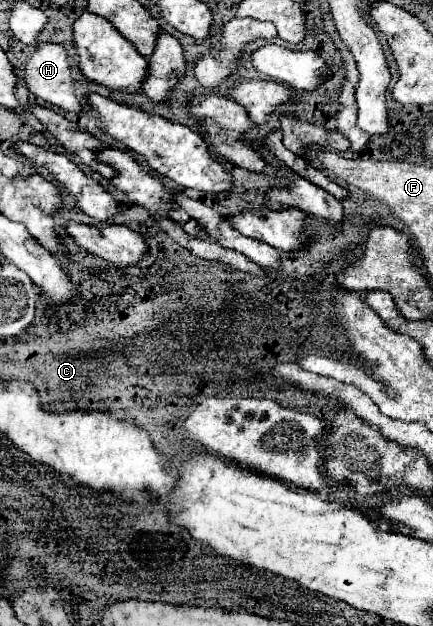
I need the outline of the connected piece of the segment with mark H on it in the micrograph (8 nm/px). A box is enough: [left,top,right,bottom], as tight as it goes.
[25,43,83,113]

